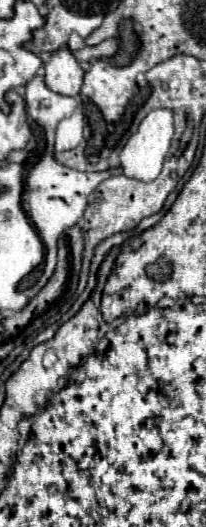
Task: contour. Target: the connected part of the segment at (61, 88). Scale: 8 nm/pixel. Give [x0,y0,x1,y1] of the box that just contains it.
[45,48,83,96]

